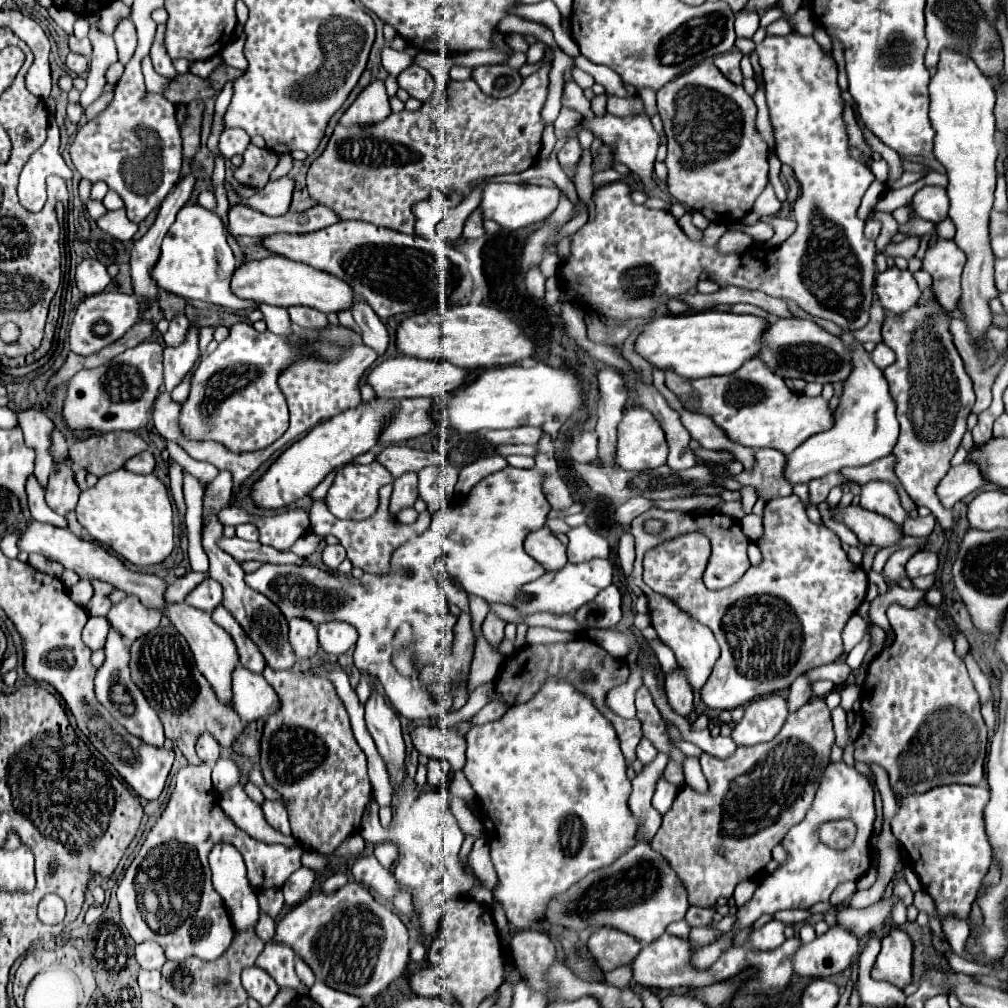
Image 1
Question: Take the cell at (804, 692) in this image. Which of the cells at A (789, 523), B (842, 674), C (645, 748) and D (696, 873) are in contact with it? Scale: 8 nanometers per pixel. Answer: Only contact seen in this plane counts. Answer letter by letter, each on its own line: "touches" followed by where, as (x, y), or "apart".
A: touches (793, 681)
B: touches (807, 678)
C: apart
D: touches (801, 706)

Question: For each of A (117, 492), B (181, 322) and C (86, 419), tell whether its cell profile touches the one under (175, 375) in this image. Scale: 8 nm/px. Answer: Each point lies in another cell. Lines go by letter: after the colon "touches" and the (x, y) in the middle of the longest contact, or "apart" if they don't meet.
A: apart
B: touches (182, 343)
C: touches (162, 365)

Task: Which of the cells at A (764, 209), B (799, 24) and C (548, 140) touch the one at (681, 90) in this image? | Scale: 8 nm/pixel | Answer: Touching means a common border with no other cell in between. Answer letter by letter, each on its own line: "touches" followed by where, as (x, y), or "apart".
A: touches (759, 195)
B: apart
C: apart

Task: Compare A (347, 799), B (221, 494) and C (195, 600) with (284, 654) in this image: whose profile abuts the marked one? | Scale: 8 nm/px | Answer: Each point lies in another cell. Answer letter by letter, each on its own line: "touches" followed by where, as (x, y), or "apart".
A: touches (278, 670)
B: touches (211, 511)
C: touches (220, 586)

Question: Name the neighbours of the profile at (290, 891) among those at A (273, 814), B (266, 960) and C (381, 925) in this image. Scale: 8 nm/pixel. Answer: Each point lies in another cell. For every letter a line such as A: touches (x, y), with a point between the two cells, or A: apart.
A: apart
B: apart
C: touches (300, 901)

